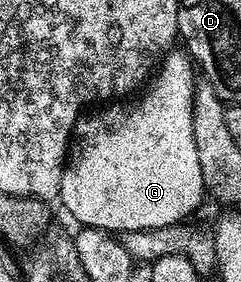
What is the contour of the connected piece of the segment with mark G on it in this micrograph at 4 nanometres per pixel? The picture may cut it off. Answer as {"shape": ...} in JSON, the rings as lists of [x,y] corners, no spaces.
{"shape":[[[172,50],[158,65],[139,104],[111,102],[104,107],[107,108],[104,112],[91,110],[80,116],[73,131],[67,163],[63,166],[58,199],[58,203],[63,204],[64,210],[76,220],[76,225],[122,234],[133,230],[164,228],[170,224],[184,223],[192,217],[190,215],[205,200],[206,195],[197,146],[193,139],[196,83],[197,68],[191,57],[186,51]]]}

